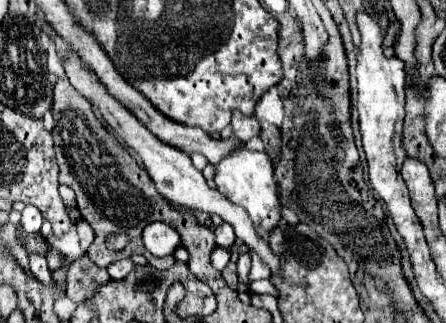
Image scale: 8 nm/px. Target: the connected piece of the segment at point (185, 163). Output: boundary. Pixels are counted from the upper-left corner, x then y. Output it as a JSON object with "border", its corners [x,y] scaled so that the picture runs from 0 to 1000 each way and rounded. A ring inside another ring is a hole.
{"border":[[[157,173],[157,180],[143,192],[143,211],[148,211],[148,235],[152,235],[152,248],[161,254],[161,266],[166,266],[188,303],[215,316],[215,328],[224,334],[229,365],[242,378],[242,390],[251,396],[251,409],[256,409],[287,458],[296,458],[296,464],[309,477],[309,489],[318,495],[318,508],[323,508],[332,545],[336,545],[341,563],[345,563],[354,601],[359,601],[377,632],[386,632],[390,644],[408,644],[408,650],[453,650],[453,656],[466,656],[466,663],[489,663],[502,687],[516,687],[516,693],[525,700],[529,737],[538,737],[561,774],[570,774],[570,780],[587,799],[592,817],[605,824],[610,854],[632,854],[632,830],[628,830],[623,793],[605,774],[601,749],[587,743],[587,737],[570,718],[570,700],[565,700],[565,681],[561,681],[556,656],[552,656],[543,638],[525,638],[525,632],[520,632],[502,601],[493,601],[489,588],[475,588],[475,582],[462,570],[453,533],[430,514],[430,495],[426,495],[426,483],[422,483],[417,471],[408,471],[408,464],[399,464],[399,458],[390,458],[390,452],[368,446],[363,433],[354,433],[314,372],[305,372],[305,365],[296,359],[291,341],[283,341],[265,310],[256,310],[256,303],[242,291],[242,279],[224,260],[224,248],[211,235],[211,223],[206,223],[188,192],[179,192],[170,173]]]}

